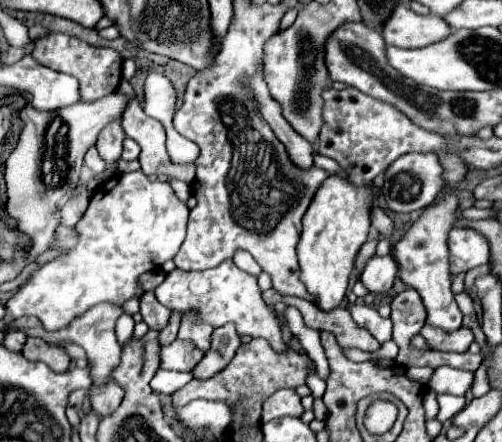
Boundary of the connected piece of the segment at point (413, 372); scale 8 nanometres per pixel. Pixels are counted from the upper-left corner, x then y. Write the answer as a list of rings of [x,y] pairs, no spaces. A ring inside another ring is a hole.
[[[410,367],[408,377],[414,379],[414,381],[422,381],[422,385],[428,385],[428,379],[430,379],[432,371],[434,371],[432,367]]]

